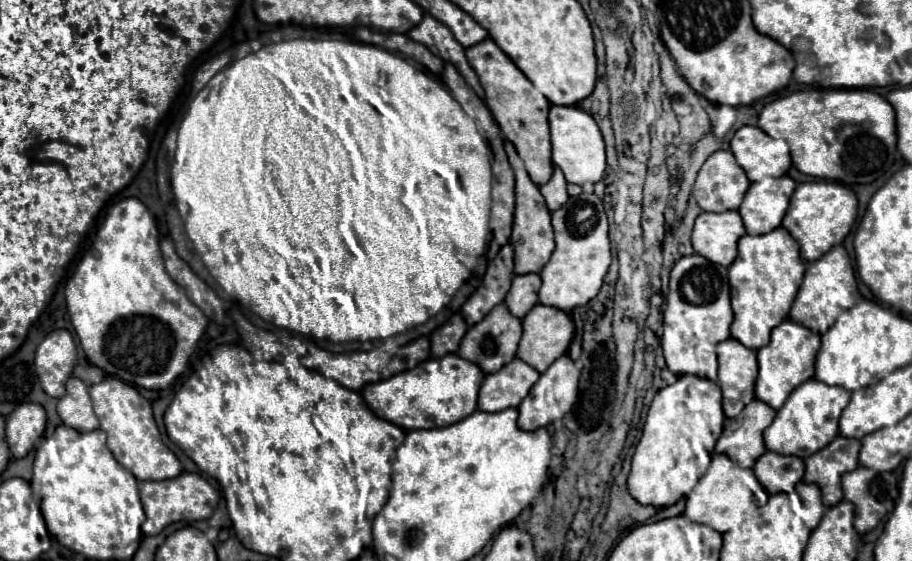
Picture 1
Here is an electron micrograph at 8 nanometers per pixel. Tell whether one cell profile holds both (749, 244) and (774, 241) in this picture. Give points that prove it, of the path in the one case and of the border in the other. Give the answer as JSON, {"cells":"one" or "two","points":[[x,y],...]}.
{"cells":"one","points":[[761,242]]}

